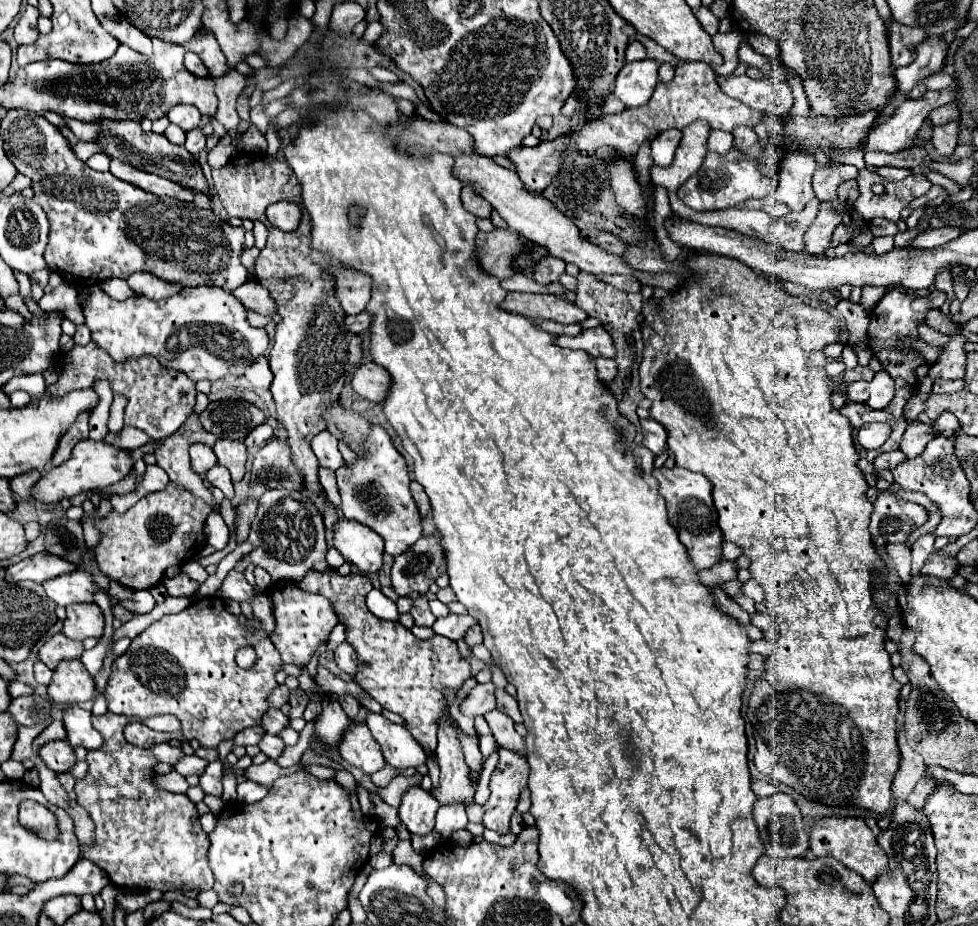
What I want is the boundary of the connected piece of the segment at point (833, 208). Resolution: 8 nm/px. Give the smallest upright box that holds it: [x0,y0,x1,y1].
[805,200,845,254]

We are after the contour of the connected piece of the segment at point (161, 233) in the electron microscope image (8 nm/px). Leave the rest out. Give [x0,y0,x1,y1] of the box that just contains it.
[1,110,249,290]

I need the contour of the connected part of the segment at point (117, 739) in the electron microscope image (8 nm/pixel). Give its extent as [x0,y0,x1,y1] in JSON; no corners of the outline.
[75,712,213,890]

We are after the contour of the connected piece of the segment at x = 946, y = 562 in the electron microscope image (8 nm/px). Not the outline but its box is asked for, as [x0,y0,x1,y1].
[921,552,959,580]

